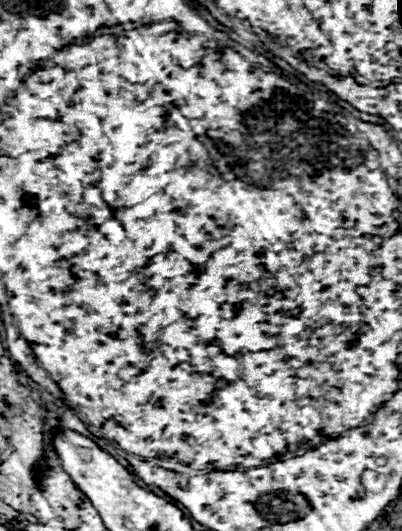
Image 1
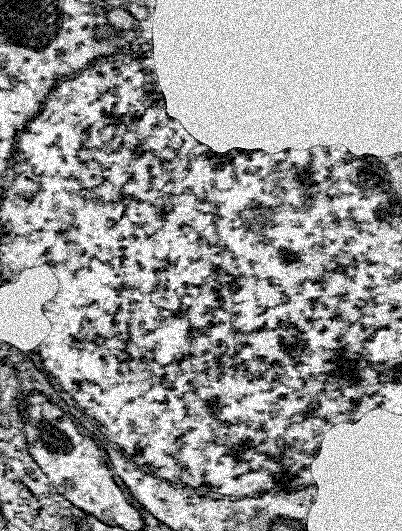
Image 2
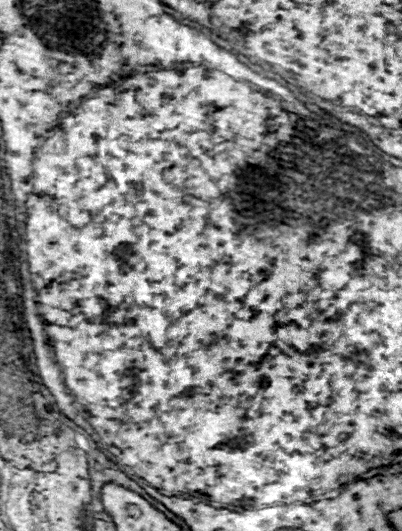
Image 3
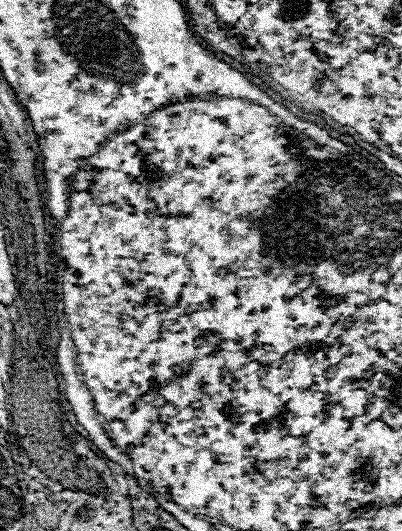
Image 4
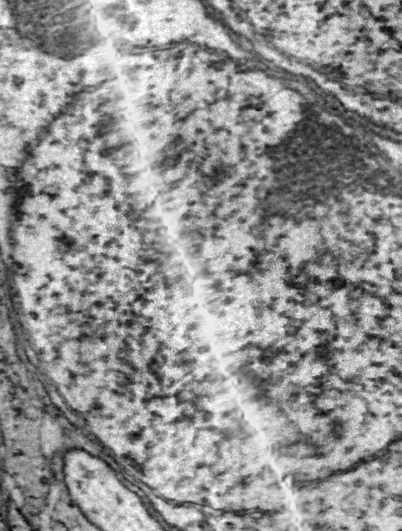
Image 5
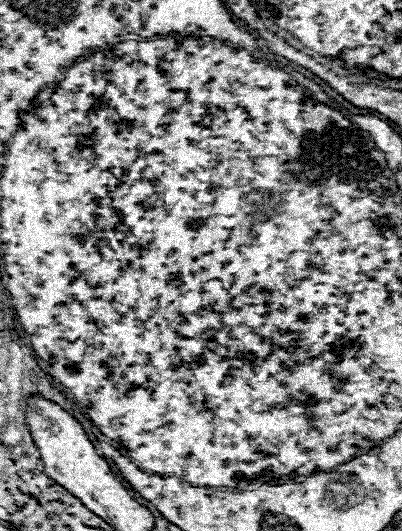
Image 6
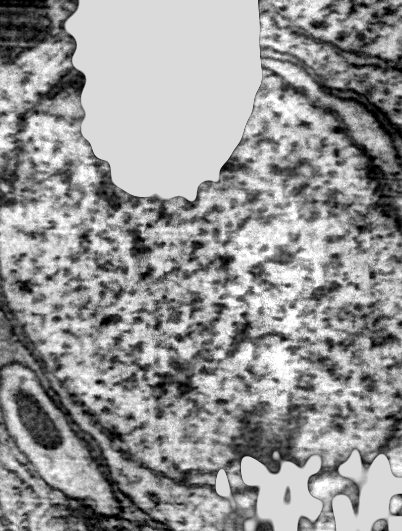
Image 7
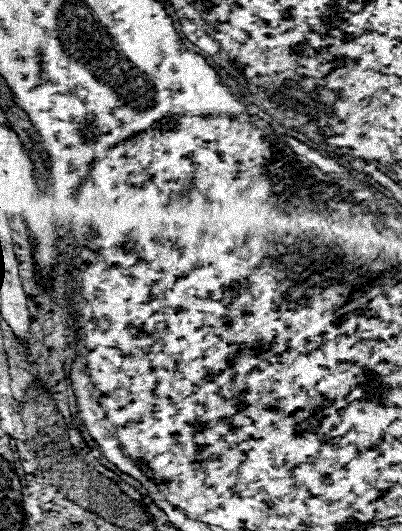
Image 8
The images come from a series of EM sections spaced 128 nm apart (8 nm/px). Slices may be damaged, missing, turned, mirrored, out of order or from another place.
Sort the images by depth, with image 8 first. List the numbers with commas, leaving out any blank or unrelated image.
8, 4, 3, 1, 5, 6, 2, 7

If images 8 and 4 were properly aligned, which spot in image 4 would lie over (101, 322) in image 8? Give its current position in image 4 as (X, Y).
(96, 312)

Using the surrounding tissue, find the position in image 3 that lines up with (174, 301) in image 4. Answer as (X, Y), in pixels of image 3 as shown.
(149, 277)

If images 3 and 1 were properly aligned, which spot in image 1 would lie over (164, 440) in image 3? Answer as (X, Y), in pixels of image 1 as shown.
(136, 405)

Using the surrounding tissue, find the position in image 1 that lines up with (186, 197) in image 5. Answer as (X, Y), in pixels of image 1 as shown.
(159, 171)

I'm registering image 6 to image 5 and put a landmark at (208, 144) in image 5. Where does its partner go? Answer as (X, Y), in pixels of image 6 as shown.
(210, 140)

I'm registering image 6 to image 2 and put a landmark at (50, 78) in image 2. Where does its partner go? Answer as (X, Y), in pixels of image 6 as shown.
(53, 57)

